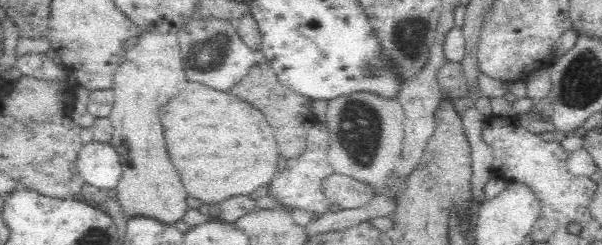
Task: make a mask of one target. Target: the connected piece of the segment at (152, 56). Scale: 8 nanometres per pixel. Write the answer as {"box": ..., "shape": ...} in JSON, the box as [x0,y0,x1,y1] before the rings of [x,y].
{"box":[108,30,190,225],"shape":[[[141,30],[137,36],[137,44],[123,55],[113,81],[114,104],[108,118],[114,130],[109,142],[117,150],[122,166],[121,177],[114,187],[117,193],[116,201],[121,205],[127,218],[133,215],[144,215],[171,225],[179,221],[190,209],[185,202],[188,195],[181,184],[179,172],[167,154],[165,139],[163,139],[163,126],[159,123],[159,110],[179,93],[180,86],[187,81],[176,32]]]}

